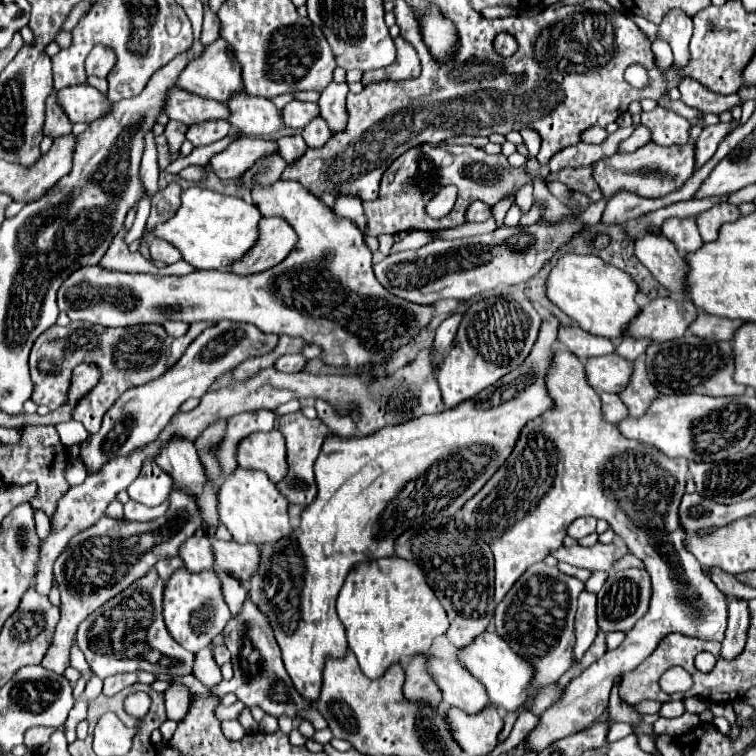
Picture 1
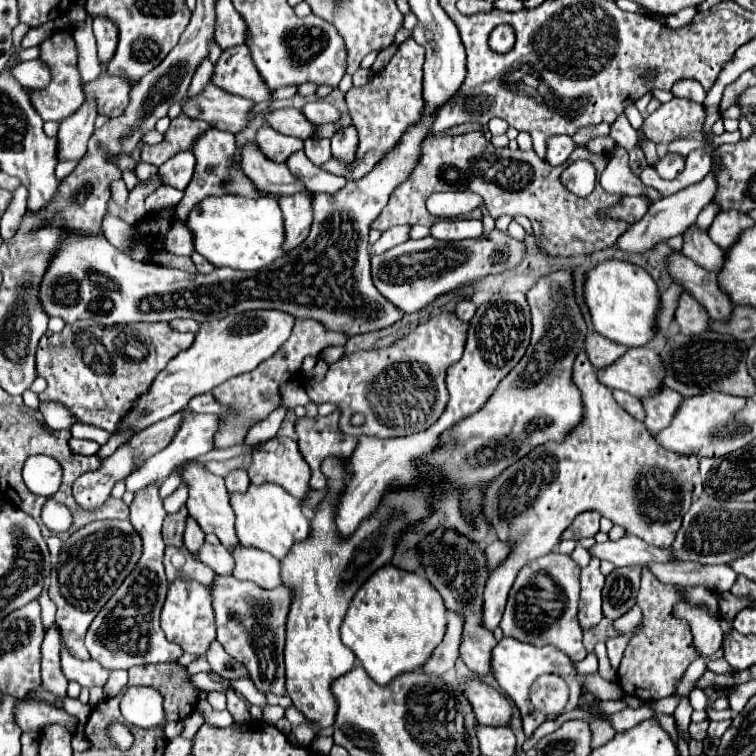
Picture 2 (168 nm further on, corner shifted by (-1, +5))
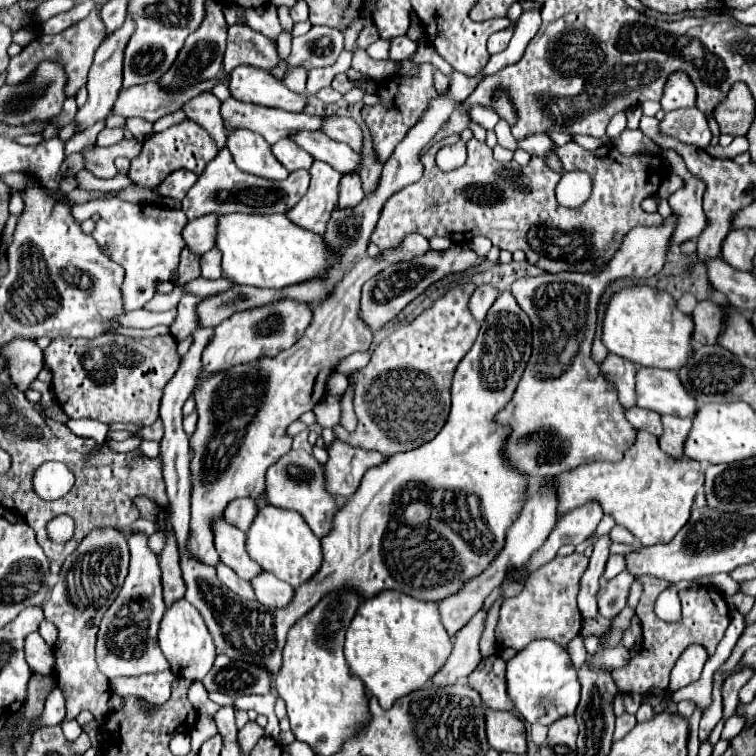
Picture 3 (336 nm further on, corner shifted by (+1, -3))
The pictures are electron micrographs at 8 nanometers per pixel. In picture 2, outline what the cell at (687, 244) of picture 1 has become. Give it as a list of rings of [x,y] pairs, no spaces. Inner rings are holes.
[[[690,227],[684,233],[684,249],[682,253],[686,257],[690,257],[692,261],[696,261],[700,267],[718,273],[718,269],[724,267],[726,263],[726,251],[720,249],[710,237],[708,233],[698,231],[696,227]]]

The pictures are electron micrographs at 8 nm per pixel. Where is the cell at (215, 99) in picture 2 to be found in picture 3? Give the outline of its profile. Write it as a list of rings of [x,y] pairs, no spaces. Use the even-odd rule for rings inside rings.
[[[232,97],[222,103],[222,119],[226,135],[236,129],[250,129],[262,135],[270,145],[302,129],[320,129],[322,123],[320,117],[240,103]]]

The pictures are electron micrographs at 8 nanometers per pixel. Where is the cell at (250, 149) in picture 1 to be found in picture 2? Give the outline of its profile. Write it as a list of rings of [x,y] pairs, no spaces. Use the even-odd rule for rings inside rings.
[[[268,125],[258,129],[256,141],[258,141],[262,153],[266,153],[266,157],[270,157],[272,161],[278,161],[278,163],[288,161],[288,157],[292,153],[296,153],[296,151],[300,151],[304,147],[302,139],[296,139],[296,137],[290,137],[290,135],[282,135],[282,133],[274,131]]]

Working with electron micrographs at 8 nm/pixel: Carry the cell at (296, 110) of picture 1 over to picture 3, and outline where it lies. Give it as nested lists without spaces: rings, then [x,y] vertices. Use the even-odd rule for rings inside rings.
[[[324,115],[322,117],[322,131],[336,139],[336,141],[342,141],[346,145],[350,145],[356,153],[360,151],[362,147],[362,131],[358,127],[358,123],[350,117],[342,117],[342,115]]]

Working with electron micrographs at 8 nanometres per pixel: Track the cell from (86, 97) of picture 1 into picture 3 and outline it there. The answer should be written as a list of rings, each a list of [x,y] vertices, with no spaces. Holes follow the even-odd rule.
[[[216,79],[204,81],[200,85],[182,89],[178,93],[170,93],[170,91],[162,89],[158,83],[144,83],[144,85],[120,89],[120,95],[112,107],[112,113],[120,115],[120,117],[142,117],[142,119],[154,123],[156,119],[164,117],[166,113],[180,109],[194,95],[198,95],[202,91],[210,91],[214,83],[216,83]]]

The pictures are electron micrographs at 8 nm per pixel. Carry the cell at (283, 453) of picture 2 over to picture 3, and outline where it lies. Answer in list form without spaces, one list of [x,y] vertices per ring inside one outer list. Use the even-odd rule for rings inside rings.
[[[290,449],[266,471],[266,489],[264,495],[270,505],[282,509],[298,511],[316,537],[324,537],[332,527],[332,517],[336,513],[336,503],[330,493],[324,493],[324,471],[322,465],[302,449]]]

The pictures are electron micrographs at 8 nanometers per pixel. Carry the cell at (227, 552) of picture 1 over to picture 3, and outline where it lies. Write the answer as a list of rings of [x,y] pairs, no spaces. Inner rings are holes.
[[[268,571],[258,573],[250,583],[252,583],[256,599],[262,605],[276,607],[276,609],[288,605],[290,599],[292,599],[292,593],[294,593],[292,585],[286,585],[286,581],[280,581],[278,577],[274,577]]]

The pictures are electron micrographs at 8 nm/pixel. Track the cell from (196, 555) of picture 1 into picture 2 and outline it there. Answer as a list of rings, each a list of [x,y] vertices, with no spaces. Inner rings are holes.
[[[204,543],[200,553],[198,553],[198,557],[200,557],[200,561],[204,565],[214,569],[214,573],[218,573],[218,575],[232,575],[232,571],[234,571],[234,557],[222,545]]]

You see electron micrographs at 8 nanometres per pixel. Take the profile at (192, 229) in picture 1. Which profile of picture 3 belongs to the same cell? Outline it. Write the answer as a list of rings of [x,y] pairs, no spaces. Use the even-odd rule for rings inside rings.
[[[262,213],[220,215],[218,227],[216,227],[216,247],[222,253],[224,277],[232,283],[244,283],[244,285],[254,285],[254,287],[280,289],[284,285],[294,285],[308,277],[316,277],[332,265],[332,257],[324,249],[322,235],[314,235],[314,233],[308,233],[308,231],[292,225],[292,221],[288,221],[286,215],[262,215]]]

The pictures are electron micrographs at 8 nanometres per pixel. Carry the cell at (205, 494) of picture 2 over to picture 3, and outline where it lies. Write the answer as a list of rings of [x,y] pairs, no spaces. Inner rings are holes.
[[[218,517],[212,521],[212,533],[214,533],[214,545],[220,555],[220,561],[232,567],[242,579],[250,581],[260,573],[260,565],[252,561],[244,549],[244,531],[230,525],[224,517]]]

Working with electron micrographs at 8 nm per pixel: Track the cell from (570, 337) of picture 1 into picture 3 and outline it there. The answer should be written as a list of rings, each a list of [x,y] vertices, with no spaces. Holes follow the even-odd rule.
[[[608,353],[606,359],[600,363],[600,373],[606,377],[612,389],[616,389],[618,399],[624,407],[636,405],[636,393],[634,393],[636,365],[632,361],[618,357],[614,353]]]

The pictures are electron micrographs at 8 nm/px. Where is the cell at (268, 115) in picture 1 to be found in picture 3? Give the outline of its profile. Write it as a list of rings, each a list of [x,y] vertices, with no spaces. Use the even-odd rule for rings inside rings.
[[[298,131],[292,133],[290,139],[314,159],[330,163],[340,173],[358,169],[358,153],[352,151],[348,145],[330,139],[322,131]]]

